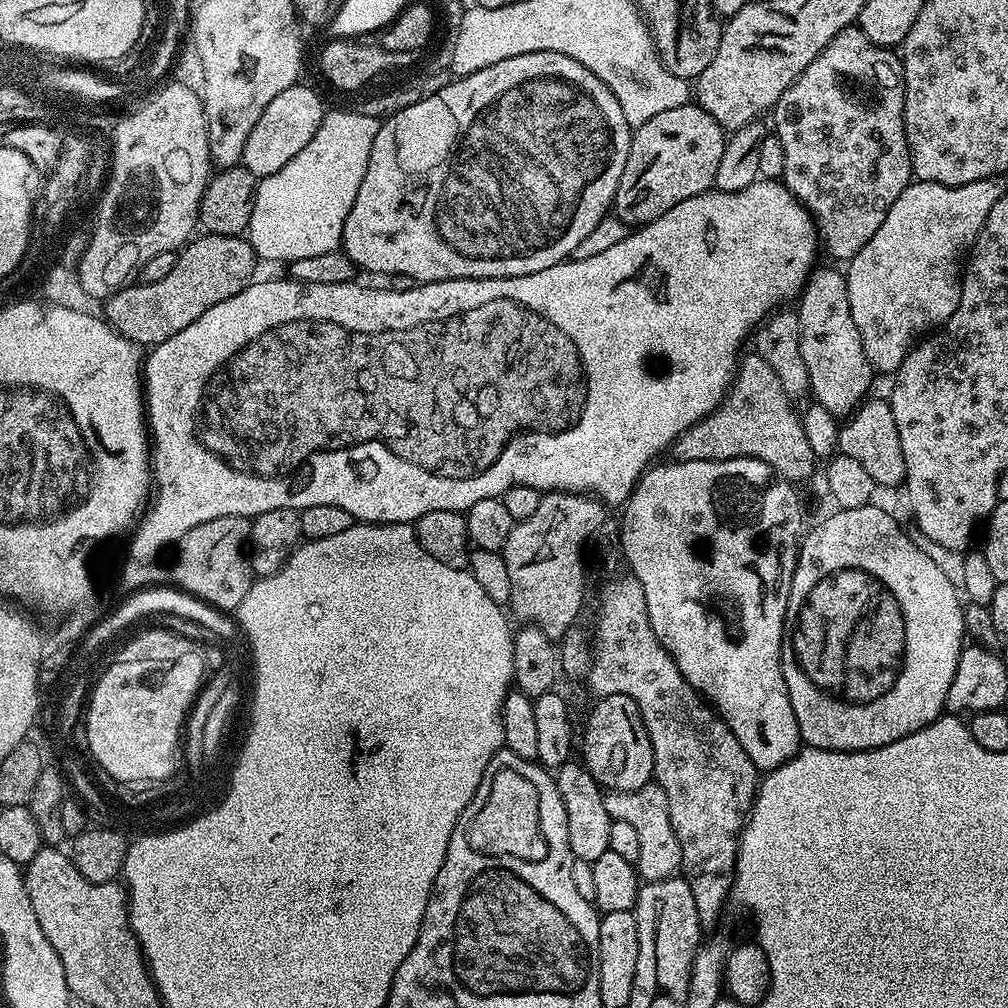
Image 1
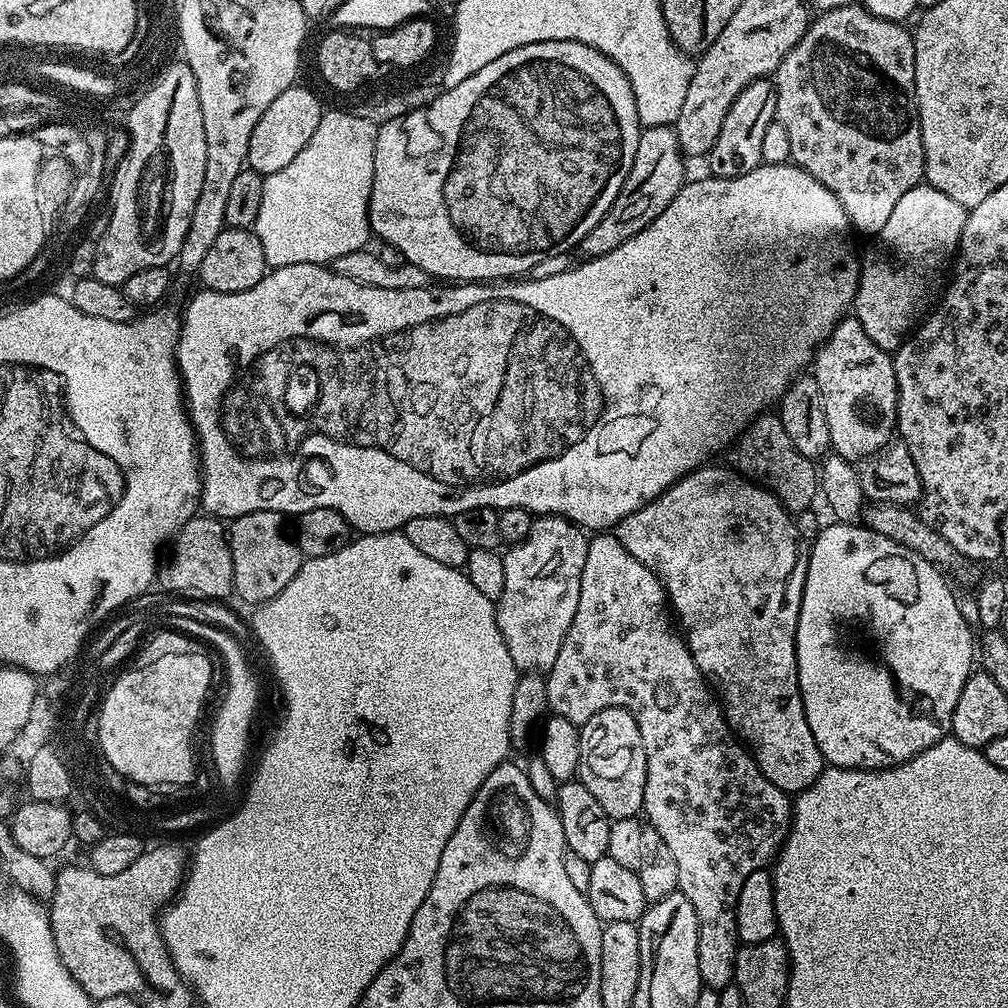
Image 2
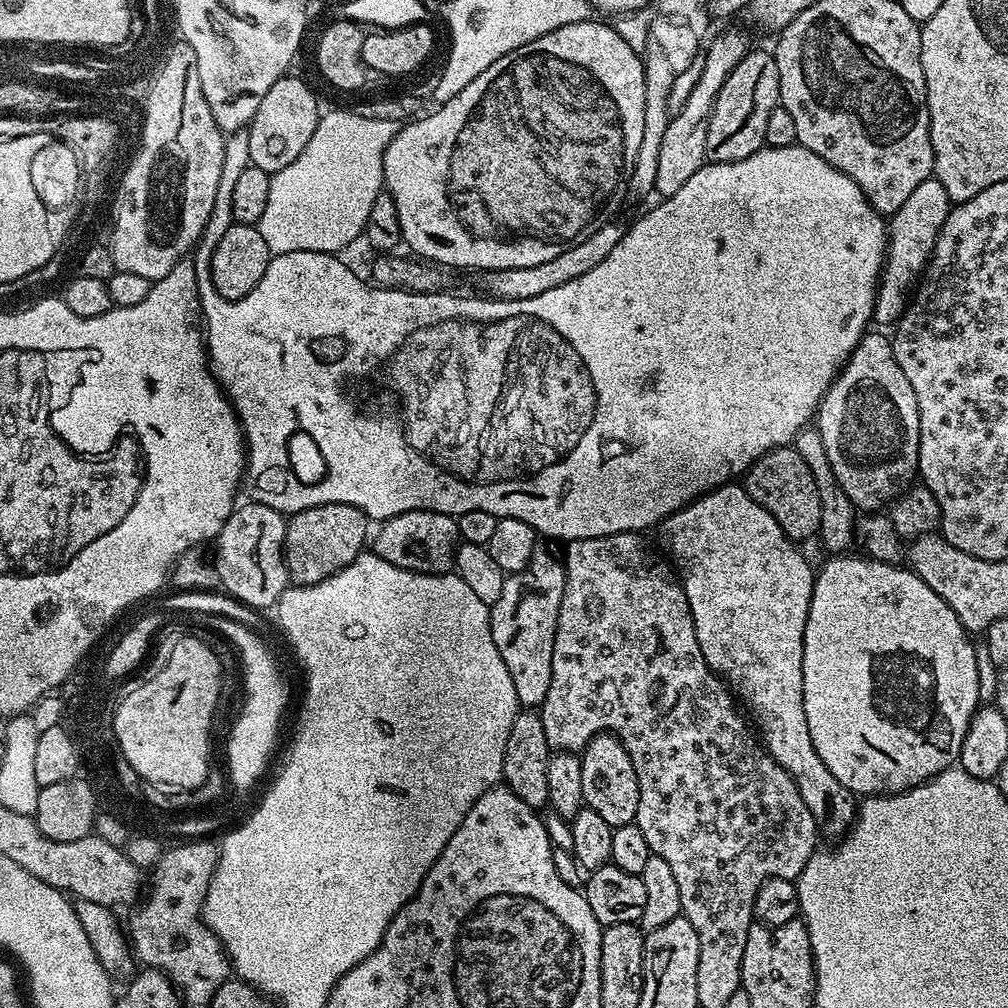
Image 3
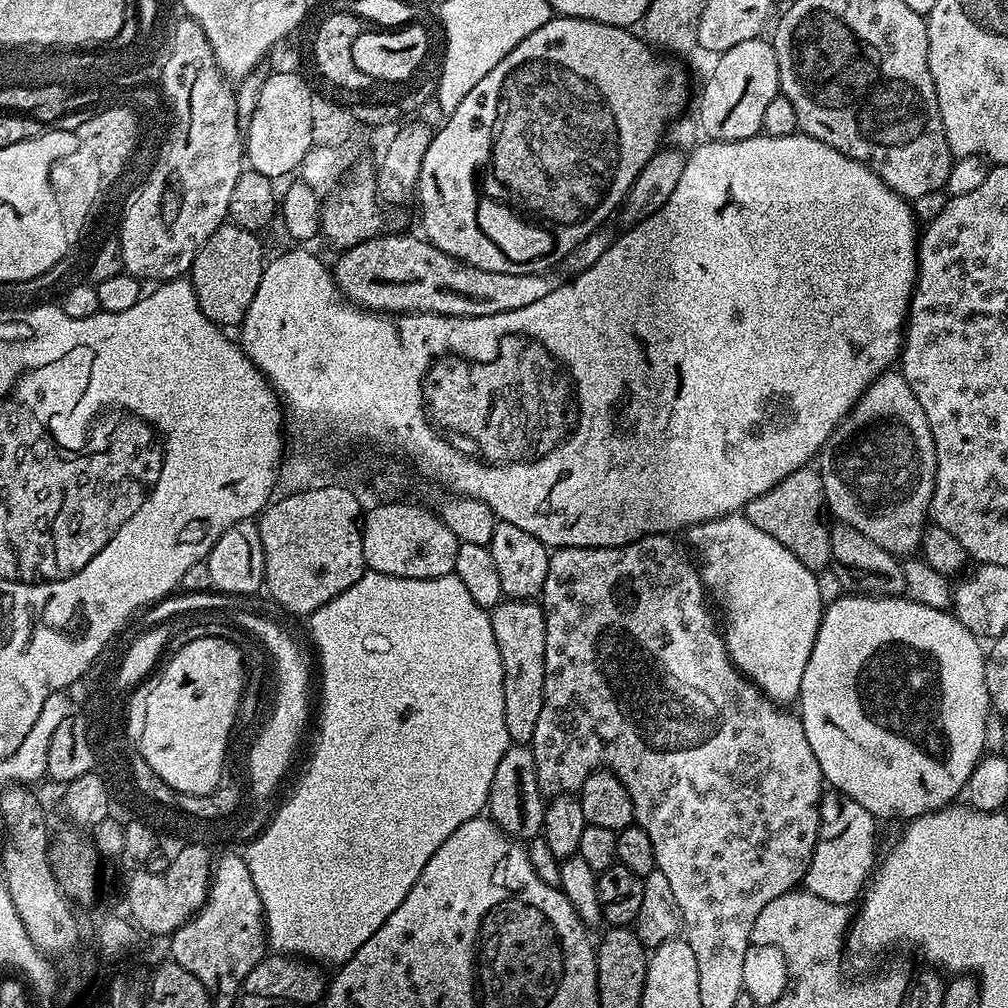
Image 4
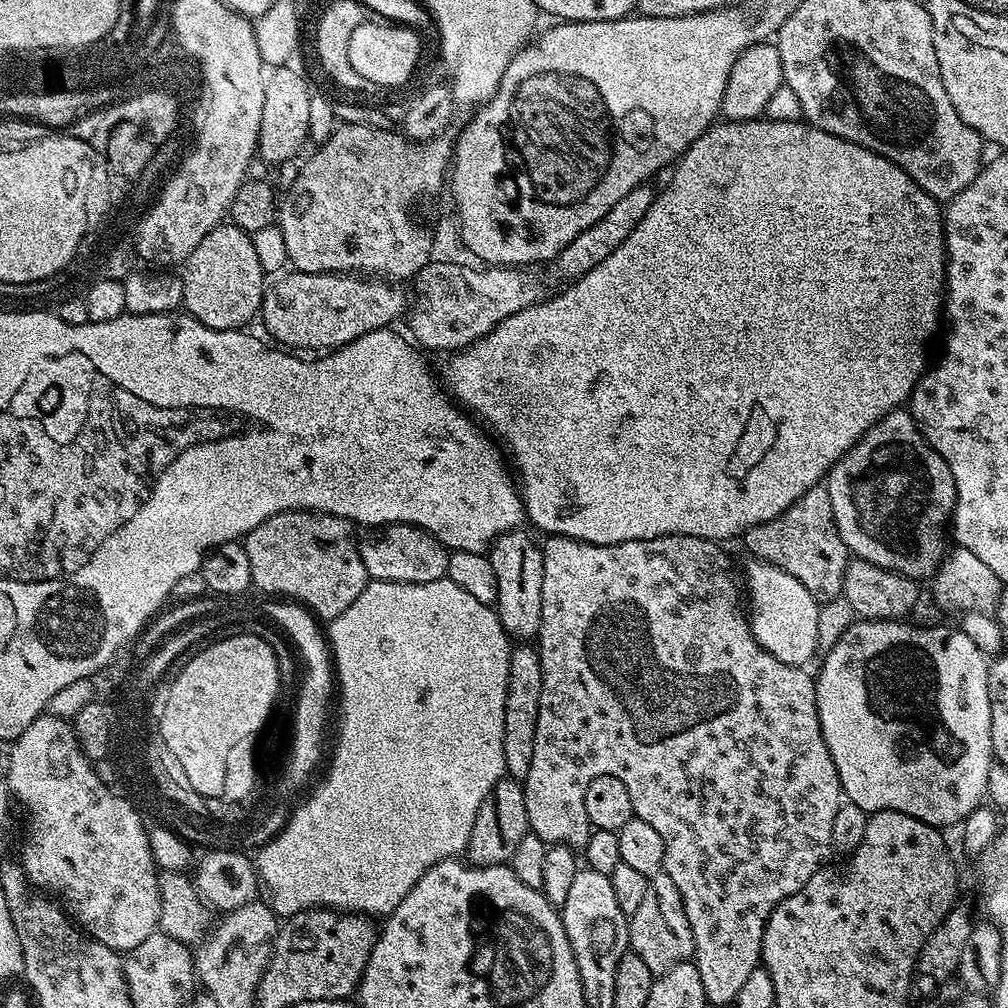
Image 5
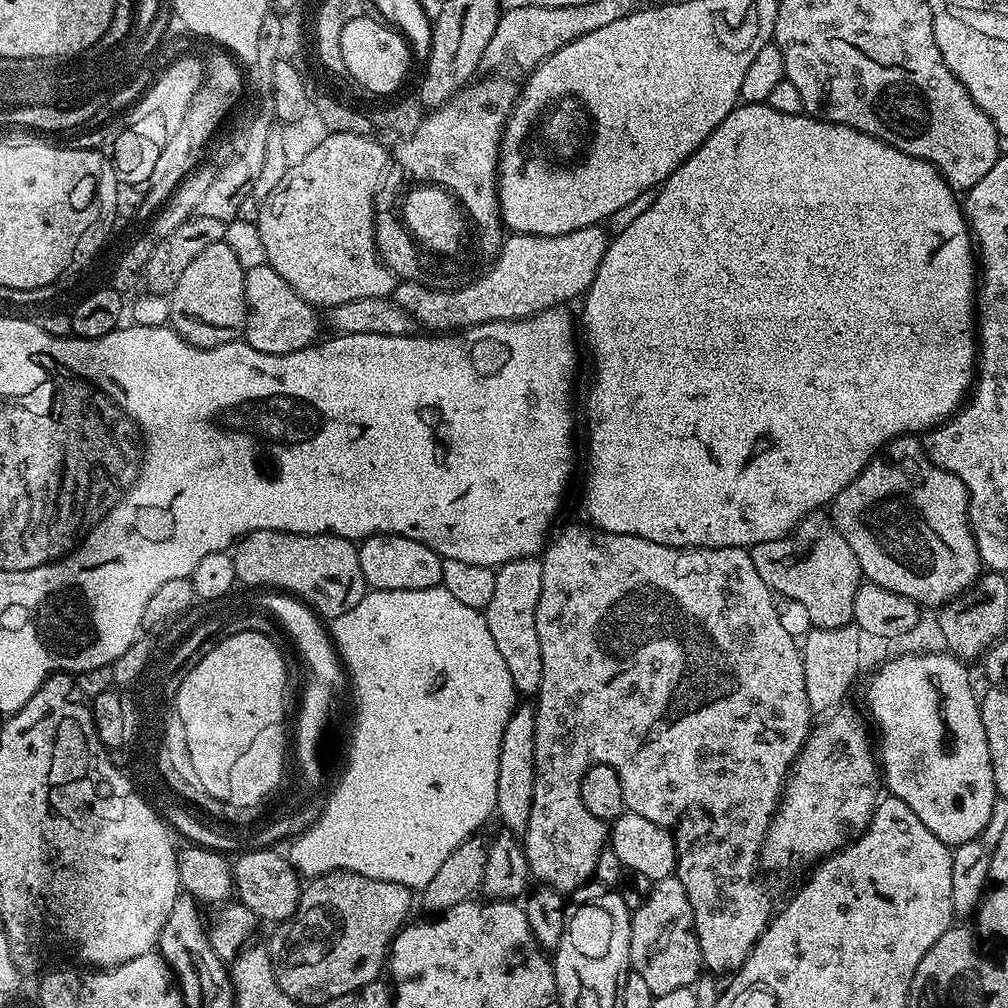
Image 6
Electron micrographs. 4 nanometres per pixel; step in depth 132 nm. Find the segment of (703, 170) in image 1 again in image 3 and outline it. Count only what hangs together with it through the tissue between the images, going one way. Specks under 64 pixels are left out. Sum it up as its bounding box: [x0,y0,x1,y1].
[483,222,625,300]

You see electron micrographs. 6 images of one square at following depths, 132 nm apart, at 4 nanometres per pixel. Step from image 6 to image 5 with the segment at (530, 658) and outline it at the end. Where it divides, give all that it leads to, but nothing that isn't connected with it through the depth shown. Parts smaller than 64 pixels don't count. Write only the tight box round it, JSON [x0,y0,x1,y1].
[487,530,544,641]

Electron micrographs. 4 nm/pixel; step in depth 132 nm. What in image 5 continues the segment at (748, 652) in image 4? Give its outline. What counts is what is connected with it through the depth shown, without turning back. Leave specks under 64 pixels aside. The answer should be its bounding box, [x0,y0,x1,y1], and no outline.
[746,559,821,665]

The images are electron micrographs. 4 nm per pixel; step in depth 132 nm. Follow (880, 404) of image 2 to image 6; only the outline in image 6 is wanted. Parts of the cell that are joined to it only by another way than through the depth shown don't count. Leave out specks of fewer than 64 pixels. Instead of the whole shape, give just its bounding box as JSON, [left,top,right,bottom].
[830,435,982,609]

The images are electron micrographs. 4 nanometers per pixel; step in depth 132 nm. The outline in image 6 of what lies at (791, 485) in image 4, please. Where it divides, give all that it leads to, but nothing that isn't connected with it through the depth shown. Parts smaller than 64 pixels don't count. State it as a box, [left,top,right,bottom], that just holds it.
[751,510,862,628]

